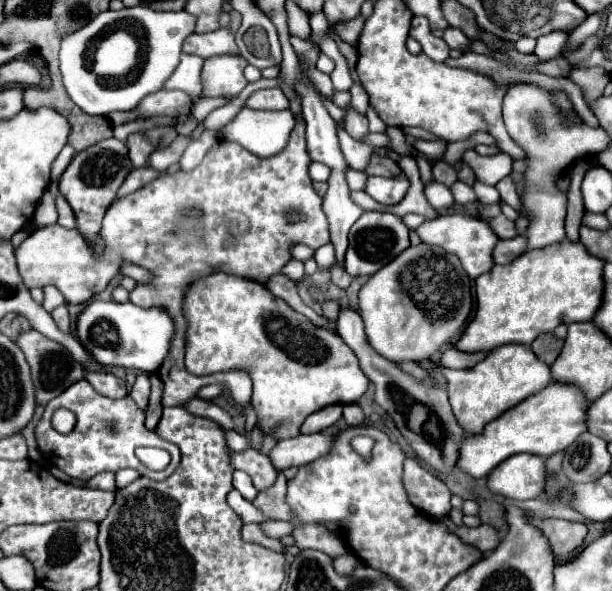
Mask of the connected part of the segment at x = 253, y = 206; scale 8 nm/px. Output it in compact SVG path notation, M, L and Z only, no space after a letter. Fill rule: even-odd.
M294 114L294 118L296 130L292 130L286 150L272 158L260 158L240 144L222 138L206 152L202 164L194 170L178 170L174 174L160 172L156 180L116 200L102 220L100 238L104 248L98 256L94 256L92 244L76 228L68 230L60 224L52 224L34 230L16 250L18 272L24 284L28 288L52 284L62 292L66 304L84 304L106 290L111 278L120 274L126 262L154 272L156 280L138 284L130 292L130 302L140 308L168 310L170 318L176 322L172 350L158 370L164 382L162 404L182 406L196 396L200 386L222 384L246 414L252 394L252 382L246 372L194 376L184 368L186 320L182 316L182 296L194 280L216 270L266 282L290 260L288 246L292 242L304 242L308 246L330 242L322 198L314 192L308 176L310 158L306 154L304 116ZM290 212L304 218L288 222Z

